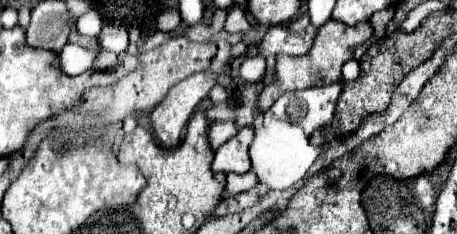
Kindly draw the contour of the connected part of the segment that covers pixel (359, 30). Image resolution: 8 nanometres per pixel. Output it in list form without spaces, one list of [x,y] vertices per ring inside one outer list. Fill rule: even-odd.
[[[337,20],[325,22],[319,28],[311,50],[305,56],[283,56],[283,54],[277,56],[277,66],[275,66],[277,80],[273,84],[263,86],[263,90],[259,94],[259,102],[257,102],[259,110],[265,112],[285,92],[295,92],[295,90],[303,90],[309,86],[327,86],[327,84],[339,82],[341,80],[341,66],[347,60],[351,60],[353,50],[357,46],[361,46],[363,42],[367,42],[371,36],[373,36],[373,28],[371,28],[369,21],[360,22],[353,27],[337,22]],[[355,36],[357,36],[357,42],[353,42]]]

